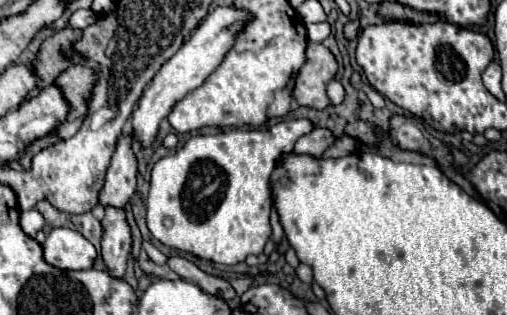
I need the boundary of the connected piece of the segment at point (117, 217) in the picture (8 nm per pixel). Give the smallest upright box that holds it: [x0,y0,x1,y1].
[102,206,132,278]

